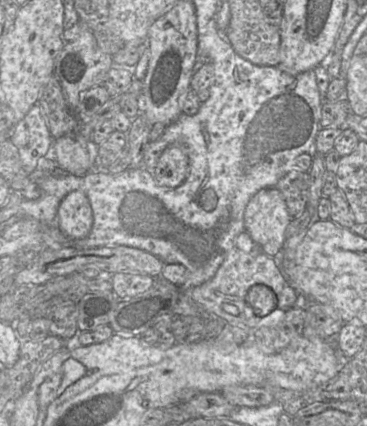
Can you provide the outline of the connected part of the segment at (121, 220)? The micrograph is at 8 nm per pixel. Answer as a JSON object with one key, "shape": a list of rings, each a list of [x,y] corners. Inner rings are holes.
{"shape":[[[221,37],[221,43],[213,43],[213,48],[207,52],[207,57],[215,68],[215,83],[212,87],[212,93],[207,101],[201,104],[201,107],[195,115],[182,114],[176,121],[167,125],[164,133],[156,141],[150,141],[147,150],[143,157],[143,167],[127,170],[111,174],[106,170],[92,170],[84,176],[74,176],[65,173],[56,174],[30,174],[29,177],[34,178],[38,187],[41,190],[41,196],[36,200],[22,199],[21,211],[22,216],[30,217],[38,220],[46,226],[57,225],[57,212],[62,199],[72,191],[81,191],[89,199],[93,212],[93,225],[89,235],[80,241],[68,242],[67,247],[75,249],[89,249],[100,247],[115,247],[128,246],[146,251],[158,257],[165,265],[181,264],[188,270],[188,278],[185,283],[179,286],[180,290],[184,291],[193,287],[200,286],[211,280],[220,265],[224,261],[227,253],[232,248],[236,237],[245,231],[244,214],[246,207],[251,198],[261,189],[275,187],[278,181],[287,173],[295,169],[295,162],[299,155],[309,153],[313,157],[315,155],[315,141],[318,132],[320,131],[321,105],[322,98],[316,81],[314,69],[308,70],[292,76],[284,72],[279,66],[259,66],[241,57],[226,37]],[[169,146],[180,147],[189,158],[189,173],[186,180],[176,188],[168,188],[157,183],[154,177],[154,170],[158,164],[159,158],[166,148]]]}

